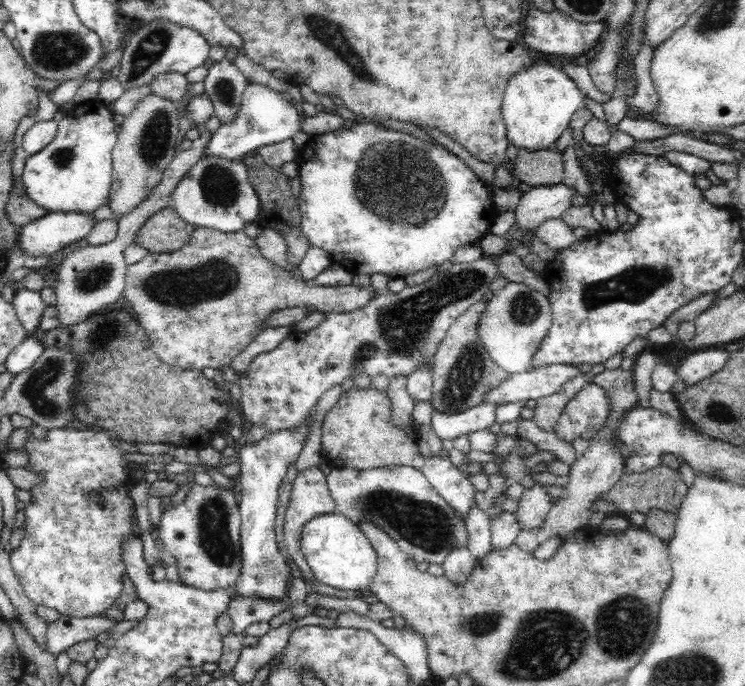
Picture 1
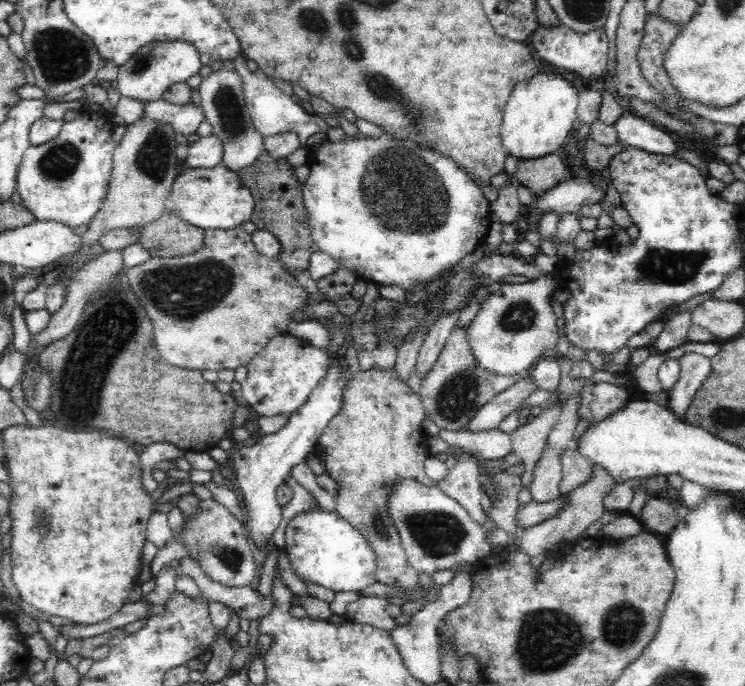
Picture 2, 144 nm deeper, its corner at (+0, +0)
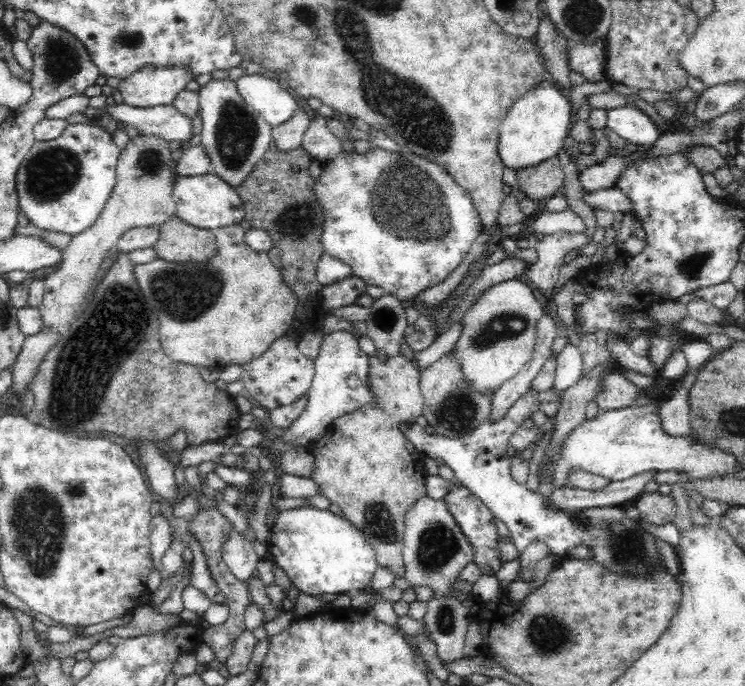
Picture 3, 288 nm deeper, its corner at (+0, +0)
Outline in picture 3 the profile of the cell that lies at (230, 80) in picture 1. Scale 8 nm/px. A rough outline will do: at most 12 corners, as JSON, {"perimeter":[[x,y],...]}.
{"perimeter":[[234,82],[200,88],[200,146],[238,192],[272,144]]}

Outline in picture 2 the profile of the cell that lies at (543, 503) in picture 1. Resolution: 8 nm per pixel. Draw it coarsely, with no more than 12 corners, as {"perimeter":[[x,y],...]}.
{"perimeter":[[580,394],[562,406],[530,484],[534,502],[560,492],[562,454],[572,448]]}

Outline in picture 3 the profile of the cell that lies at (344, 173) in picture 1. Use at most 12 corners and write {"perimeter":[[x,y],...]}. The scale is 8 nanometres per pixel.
{"perimeter":[[416,154],[322,166],[322,244],[400,302],[482,234]]}

